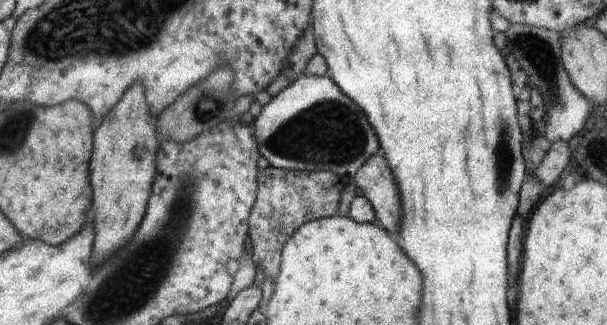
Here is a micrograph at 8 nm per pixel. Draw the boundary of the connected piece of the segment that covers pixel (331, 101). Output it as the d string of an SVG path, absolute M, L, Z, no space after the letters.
M305 74L299 79L296 79L284 90L281 90L267 105L262 108L261 114L253 120L252 124L255 125L255 131L257 131L259 156L266 157L267 161L269 161L270 165L273 167L288 170L307 170L310 172L328 171L353 179L358 174L358 171L362 169L363 165L365 165L365 163L367 163L373 155L377 155L377 153L381 151L381 143L379 143L379 139L377 139L377 135L375 135L375 131L373 131L371 123L369 123L369 139L367 139L367 115L363 113L363 109L361 109L355 101L351 101L351 99L349 99L349 97L347 97L347 95L345 95L339 87L335 87L335 81L333 81L331 77L327 76L310 76Z

